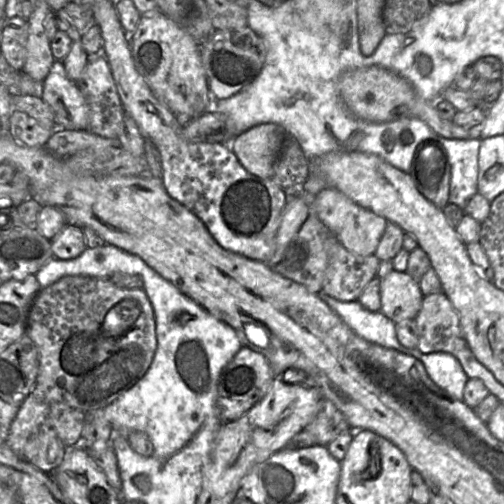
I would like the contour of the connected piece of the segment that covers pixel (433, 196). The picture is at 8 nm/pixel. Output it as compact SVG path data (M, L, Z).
M426 140L418 144L409 174L417 190L436 207L442 209L448 203L451 165L440 142Z

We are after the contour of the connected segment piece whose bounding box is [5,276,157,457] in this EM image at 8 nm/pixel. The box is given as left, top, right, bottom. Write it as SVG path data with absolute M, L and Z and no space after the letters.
M64 276L41 288L28 314L26 336L38 350L37 378L29 395L19 405L5 439L20 457L28 439L48 417L50 403L62 402L84 413L107 407L145 375L157 348L155 314L146 292L142 288L120 288L109 278L101 277Z

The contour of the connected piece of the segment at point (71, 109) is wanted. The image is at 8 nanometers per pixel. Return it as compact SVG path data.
M55 61L43 80L40 98L52 109L58 128L87 130L90 108L78 83L68 78L63 62Z

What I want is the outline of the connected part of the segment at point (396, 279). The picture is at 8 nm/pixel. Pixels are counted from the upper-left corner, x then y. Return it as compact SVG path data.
M392 270L380 279L380 311L395 324L415 319L423 297L419 283L406 271Z

